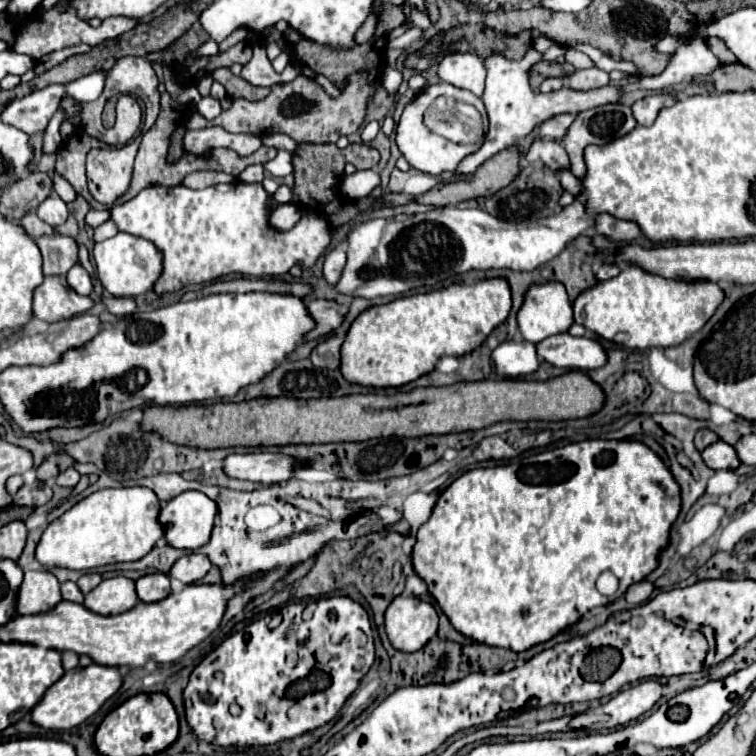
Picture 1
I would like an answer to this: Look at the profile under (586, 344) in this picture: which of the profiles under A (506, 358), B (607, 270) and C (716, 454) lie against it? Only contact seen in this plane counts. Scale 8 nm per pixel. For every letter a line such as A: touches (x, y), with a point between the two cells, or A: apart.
A: touches (536, 353)
B: apart
C: apart

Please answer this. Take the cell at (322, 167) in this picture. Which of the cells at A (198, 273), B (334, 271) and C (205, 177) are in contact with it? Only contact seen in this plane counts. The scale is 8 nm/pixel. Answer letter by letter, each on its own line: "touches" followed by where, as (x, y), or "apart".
A: touches (293, 194)
B: apart
C: apart

